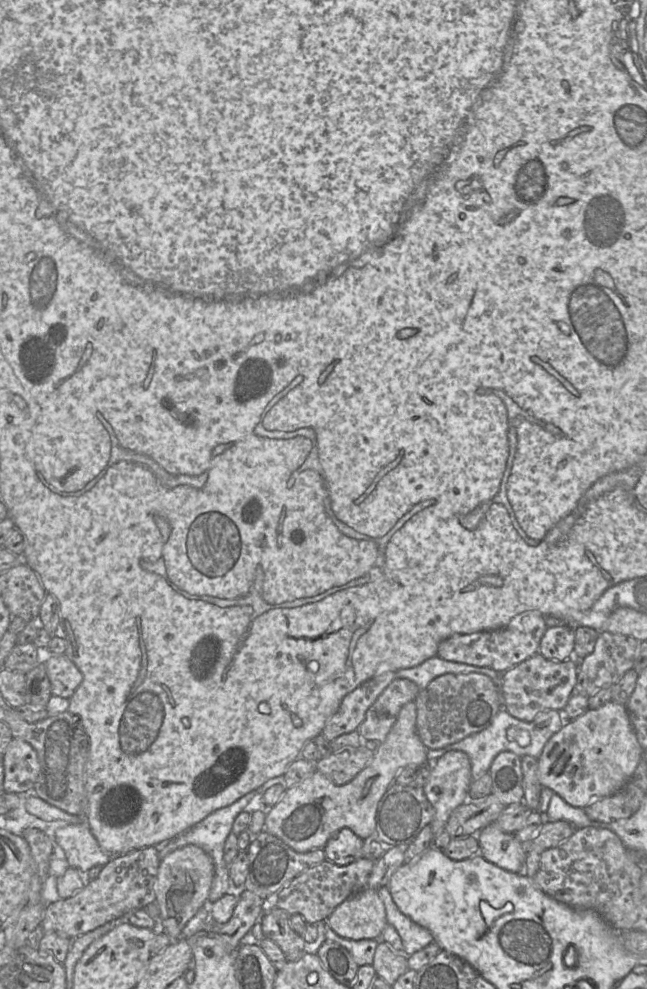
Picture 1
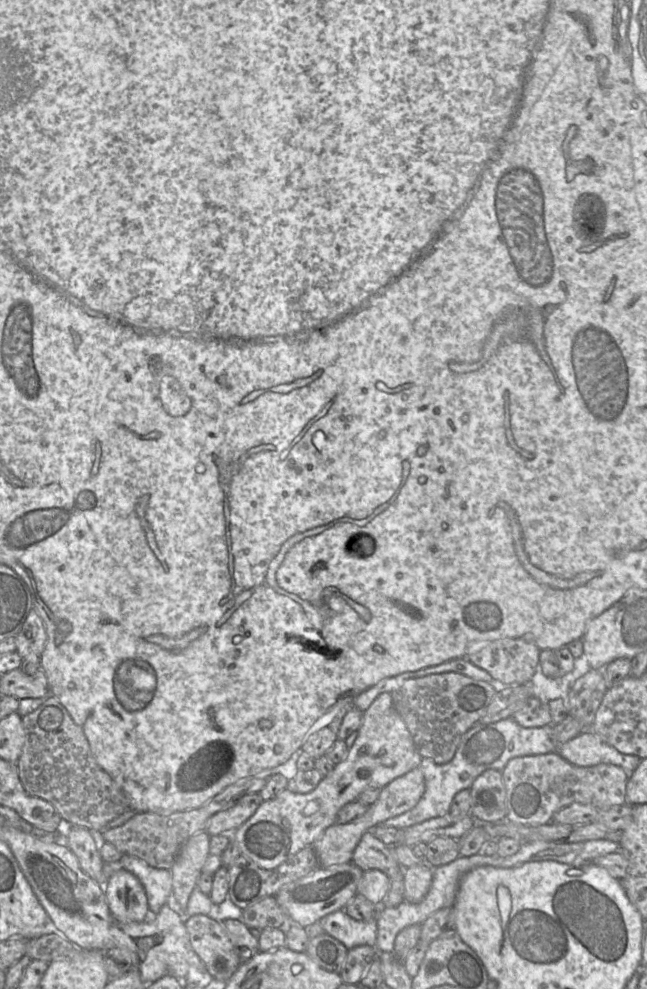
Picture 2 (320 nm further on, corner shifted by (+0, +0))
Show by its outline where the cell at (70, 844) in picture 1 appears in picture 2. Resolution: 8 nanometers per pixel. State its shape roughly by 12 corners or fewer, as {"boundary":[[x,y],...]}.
{"boundary":[[124,854],[122,869],[142,883],[157,915],[172,893],[171,869]]}

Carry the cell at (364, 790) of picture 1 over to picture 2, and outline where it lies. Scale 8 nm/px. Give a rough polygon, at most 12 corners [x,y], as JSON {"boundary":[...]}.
{"boundary":[[391,693],[309,793],[263,800],[231,838],[273,869],[368,787],[419,767]]}

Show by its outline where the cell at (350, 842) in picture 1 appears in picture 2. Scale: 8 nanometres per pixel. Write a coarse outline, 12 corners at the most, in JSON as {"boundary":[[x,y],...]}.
{"boundary":[[366,831],[352,863],[391,878],[401,867],[391,847]]}

